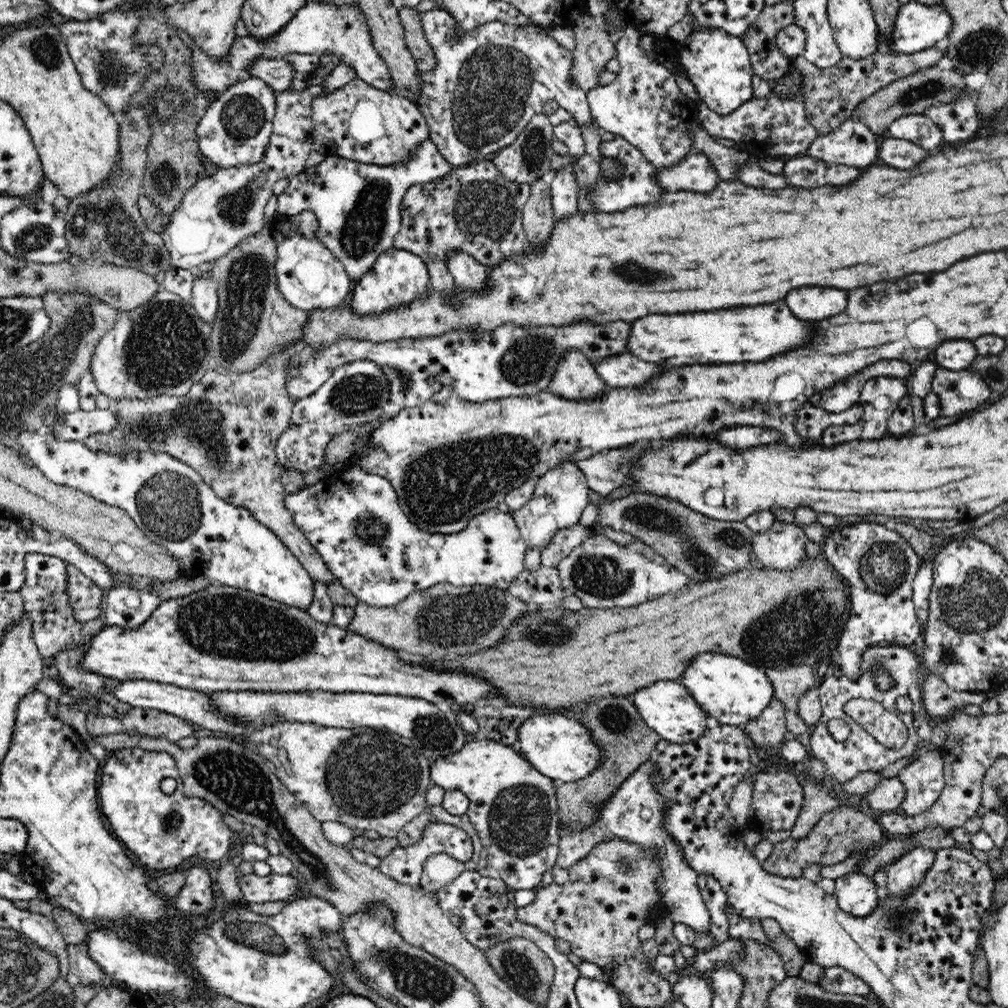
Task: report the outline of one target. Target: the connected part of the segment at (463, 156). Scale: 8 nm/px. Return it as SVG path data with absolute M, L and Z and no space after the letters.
M434 7L421 14L421 25L433 49L436 65L430 72L422 73L420 96L417 98L420 111L428 108L429 138L452 166L462 167L478 160L487 160L501 148L512 144L532 118L543 113L544 104L550 100L556 100L562 109L572 115L573 124L591 128L589 125L593 124L593 117L587 92L571 80L573 52L560 46L544 28L534 24L513 25L493 20L454 41L454 24L454 17L445 8Z

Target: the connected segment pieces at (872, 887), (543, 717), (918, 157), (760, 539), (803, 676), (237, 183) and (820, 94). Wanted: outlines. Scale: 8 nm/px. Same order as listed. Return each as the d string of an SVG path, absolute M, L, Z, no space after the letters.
M856 872L835 880L834 895L844 912L865 917L876 908L881 892L870 876Z
M538 714L528 718L518 730L519 753L536 769L557 783L569 783L590 774L603 759L601 748L580 722L572 722L560 714Z
M892 136L882 137L878 144L879 157L884 160L886 165L896 170L914 168L914 166L920 164L926 156L930 156L930 153L935 154L936 151L940 152L940 150L950 146L953 146L953 144L942 142L936 150L928 152L924 147L920 147L912 141Z
M775 519L768 532L754 534L752 555L764 567L790 571L805 560L807 540L803 528Z
M808 665L792 666L786 669L769 669L765 671L774 687L774 696L786 707L787 730L798 736L806 732L807 724L797 713L800 696L809 688L820 682L815 668Z
M322 84L310 86L306 90L278 91L276 96L277 112L273 122L273 133L261 161L251 165L218 169L212 176L203 178L194 184L185 194L180 206L169 215L169 223L160 233L164 241L172 266L176 269L193 270L202 262L216 262L232 250L236 244L242 242L247 236L270 227L271 222L266 222L264 208L268 201L274 197L273 186L280 178L296 176L306 168L308 154L313 149L313 119L312 100L322 95Z
M933 47L920 50L915 54L892 55L876 51L874 56L868 56L864 60L854 60L842 55L835 66L822 69L809 62L803 55L799 55L792 59L791 67L797 69L804 77L803 96L806 113L809 116L807 120L810 120L818 131L818 136L825 136L848 120L854 114L859 102L892 82L907 78L922 69L936 66L944 56L946 51L942 52Z

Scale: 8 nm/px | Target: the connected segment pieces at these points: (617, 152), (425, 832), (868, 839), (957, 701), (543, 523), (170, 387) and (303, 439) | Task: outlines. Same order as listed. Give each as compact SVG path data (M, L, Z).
M616 136L603 139L599 146L599 153L603 158L611 158L617 160L622 167L622 174L618 180L602 180L598 178L598 184L594 186L594 190L590 192L589 200L598 211L605 213L620 212L628 209L628 206L642 206L642 204L649 205L651 202L656 202L666 190L658 185L658 178L656 178L657 168L644 157L642 151L631 145L626 139Z
M430 822L422 828L421 836L416 841L405 847L396 847L388 853L387 857L381 859L378 868L382 873L388 875L394 881L406 885L420 885L425 860L438 853L446 853L456 857L460 862L470 860L477 851L473 846L472 839L461 828L453 826L452 823Z
M845 802L824 814L806 837L801 839L790 837L787 841L773 845L773 852L762 863L762 868L782 877L802 877L804 868L810 862L819 864L821 867L842 862L854 851L860 851L862 854L868 852L882 840L882 836L884 832L882 832L881 824L864 815L856 805Z
M930 673L921 685L921 701L923 710L931 719L943 719L956 708L967 704L981 705L985 698L982 693L954 690L946 685L942 678Z
M562 460L555 468L537 478L536 488L526 504L511 512L522 540L528 549L544 550L560 530L578 525L583 510L588 506L585 474L575 465L576 460Z
M161 288L148 302L143 302L134 310L118 312L115 326L100 338L89 368L98 385L98 392L106 394L113 403L122 399L144 400L160 395L184 396L212 367L210 364L212 332L213 324L202 320L190 303L186 303L177 294Z
M362 359L336 368L329 375L327 381L320 385L318 390L294 403L288 427L279 436L275 448L279 464L285 469L298 470L303 474L308 473L313 468L326 470L328 464L325 461L325 448L328 442L337 434L350 430L358 430L358 426L366 424L368 422L369 409L379 413L381 408L389 402L389 390L388 379L376 362Z

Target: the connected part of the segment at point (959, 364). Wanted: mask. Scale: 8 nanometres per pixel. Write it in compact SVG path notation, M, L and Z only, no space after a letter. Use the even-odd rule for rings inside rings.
M968 340L944 342L935 350L935 359L938 366L951 371L970 369L977 356L973 341L968 342Z

